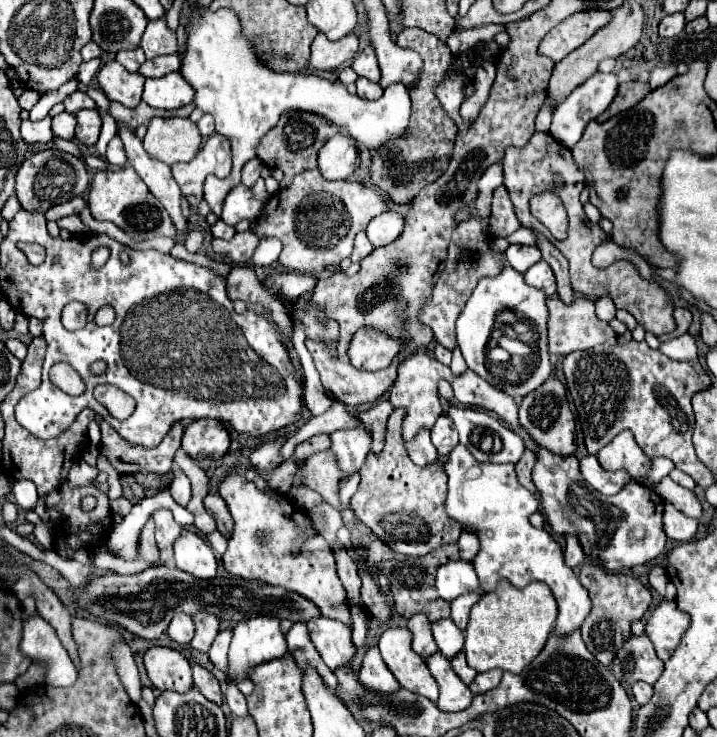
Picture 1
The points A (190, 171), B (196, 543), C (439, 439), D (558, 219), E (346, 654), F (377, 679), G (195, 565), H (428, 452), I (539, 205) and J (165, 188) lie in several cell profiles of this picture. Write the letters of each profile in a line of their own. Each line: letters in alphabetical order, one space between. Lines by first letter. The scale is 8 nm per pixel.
A
B G
C
D I
E
F
H
J

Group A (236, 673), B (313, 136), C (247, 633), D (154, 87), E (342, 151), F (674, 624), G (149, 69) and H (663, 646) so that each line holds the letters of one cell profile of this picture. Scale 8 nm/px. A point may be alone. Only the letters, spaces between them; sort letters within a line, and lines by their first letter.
A C
B
D
E
F H
G

